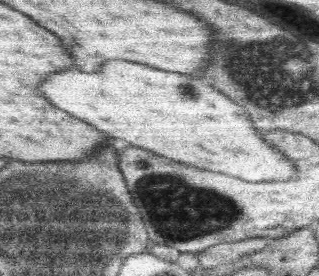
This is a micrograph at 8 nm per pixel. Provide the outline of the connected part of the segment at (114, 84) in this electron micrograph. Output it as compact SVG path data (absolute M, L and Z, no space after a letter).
M124 60L107 62L94 72L54 72L42 80L38 90L48 102L82 118L100 132L178 163L246 182L288 180L296 172L290 160L284 160L278 150L264 144L244 108L238 108L204 79Z

